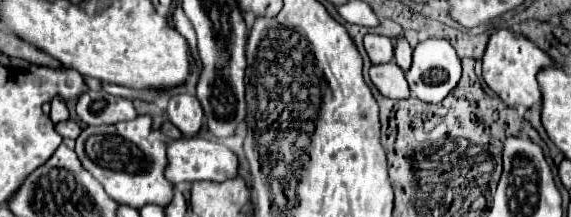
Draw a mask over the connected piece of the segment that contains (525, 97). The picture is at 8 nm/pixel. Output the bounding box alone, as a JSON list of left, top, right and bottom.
[483,29,551,107]

